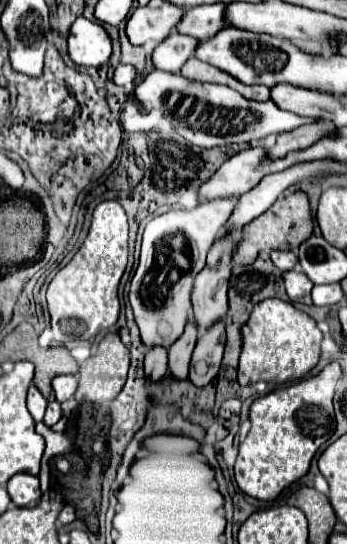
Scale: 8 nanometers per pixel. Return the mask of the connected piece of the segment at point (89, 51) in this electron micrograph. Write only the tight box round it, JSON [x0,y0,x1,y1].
[68,16,112,68]

